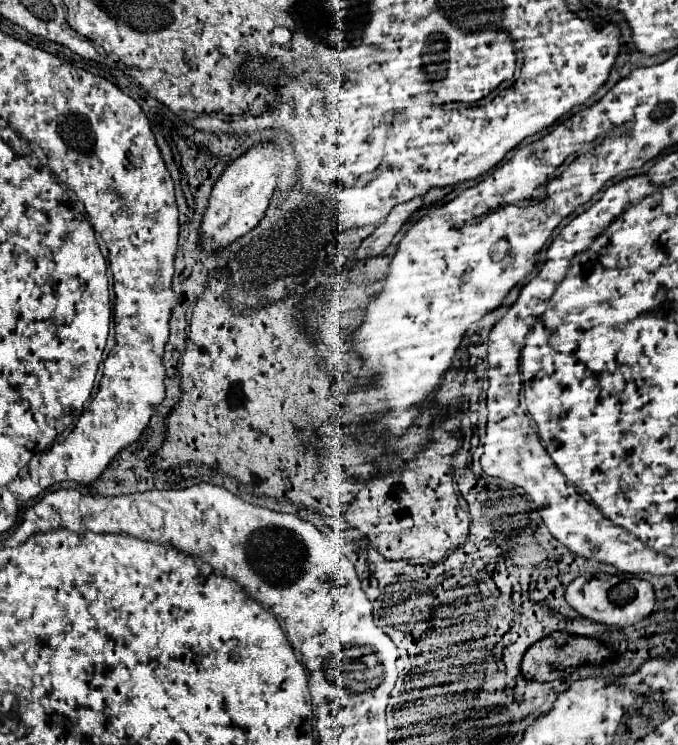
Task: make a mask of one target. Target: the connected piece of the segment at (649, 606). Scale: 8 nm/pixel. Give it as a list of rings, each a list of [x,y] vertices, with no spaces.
[[[618,574],[580,576],[566,586],[566,602],[584,618],[606,624],[606,626],[632,626],[654,610],[654,588],[650,582],[640,578],[624,578]]]

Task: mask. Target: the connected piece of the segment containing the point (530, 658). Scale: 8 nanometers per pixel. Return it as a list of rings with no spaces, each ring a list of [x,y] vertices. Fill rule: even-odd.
[[[554,632],[542,640],[538,640],[534,646],[530,646],[526,650],[526,654],[522,656],[522,676],[530,682],[550,682],[550,680],[560,680],[560,678],[568,678],[578,666],[584,664],[600,664],[606,658],[612,658],[614,654],[600,644],[598,640],[592,638],[584,638],[584,636],[574,636],[574,634],[566,634],[566,632]]]

